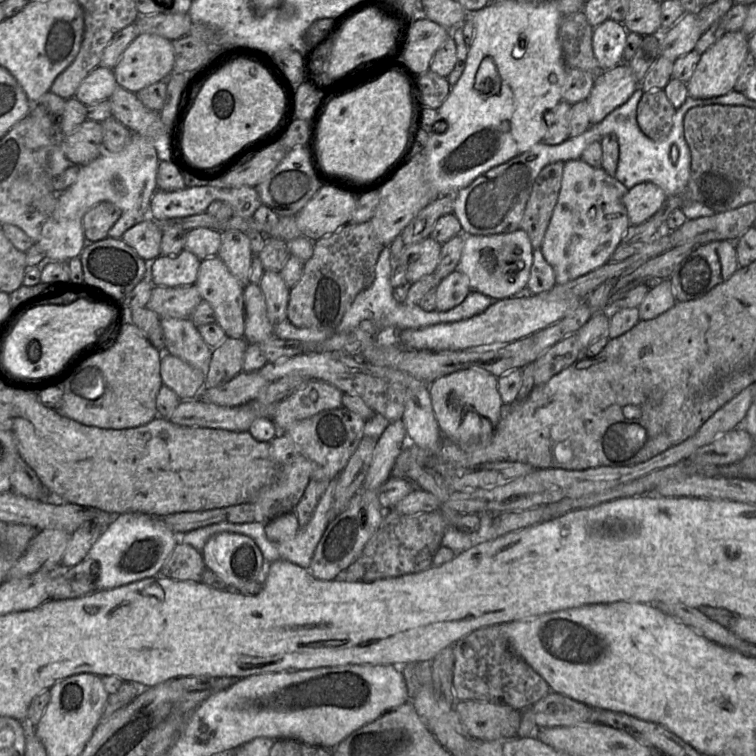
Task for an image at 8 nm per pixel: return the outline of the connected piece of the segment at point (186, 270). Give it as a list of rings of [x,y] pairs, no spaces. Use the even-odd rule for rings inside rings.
[[[182,250],[175,256],[160,255],[149,263],[149,279],[154,286],[179,287],[196,283],[201,260]]]

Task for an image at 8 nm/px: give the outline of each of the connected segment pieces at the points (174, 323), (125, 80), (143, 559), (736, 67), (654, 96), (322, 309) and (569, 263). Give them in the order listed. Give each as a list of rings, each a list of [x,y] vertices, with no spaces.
[[[189,317],[160,318],[165,352],[206,373],[212,356],[210,348]]]
[[[155,34],[138,35],[114,67],[118,86],[137,93],[159,81],[166,81],[174,67],[172,41]]]
[[[122,513],[100,535],[87,554],[98,565],[96,590],[116,588],[160,574],[179,536],[159,517],[162,516]]]
[[[742,30],[725,32],[701,55],[693,75],[687,82],[688,95],[697,99],[708,99],[732,91],[749,53],[749,37]]]
[[[663,89],[644,92],[637,106],[637,123],[653,141],[664,140],[673,125],[674,107]]]
[[[371,221],[361,224],[348,223],[338,231],[314,242],[312,257],[304,263],[299,282],[290,289],[287,318],[298,327],[309,327],[318,331],[336,332],[356,296],[375,281],[375,267],[384,246]]]
[[[582,159],[570,160],[564,163],[558,201],[541,246],[545,260],[555,272],[557,284],[572,281],[610,261],[611,256],[622,243],[622,237],[630,226],[624,205],[624,196],[628,190],[615,176],[609,175],[603,168],[595,168],[587,164]]]

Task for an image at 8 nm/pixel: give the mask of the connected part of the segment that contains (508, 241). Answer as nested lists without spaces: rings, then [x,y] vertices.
[[[521,228],[507,234],[465,235],[458,270],[469,278],[471,290],[494,300],[510,298],[527,290],[533,251],[528,234]]]

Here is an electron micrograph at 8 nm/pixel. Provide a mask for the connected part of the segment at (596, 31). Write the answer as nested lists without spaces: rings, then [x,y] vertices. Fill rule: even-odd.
[[[608,18],[593,29],[592,48],[600,68],[608,70],[623,61],[628,31],[623,23]]]

